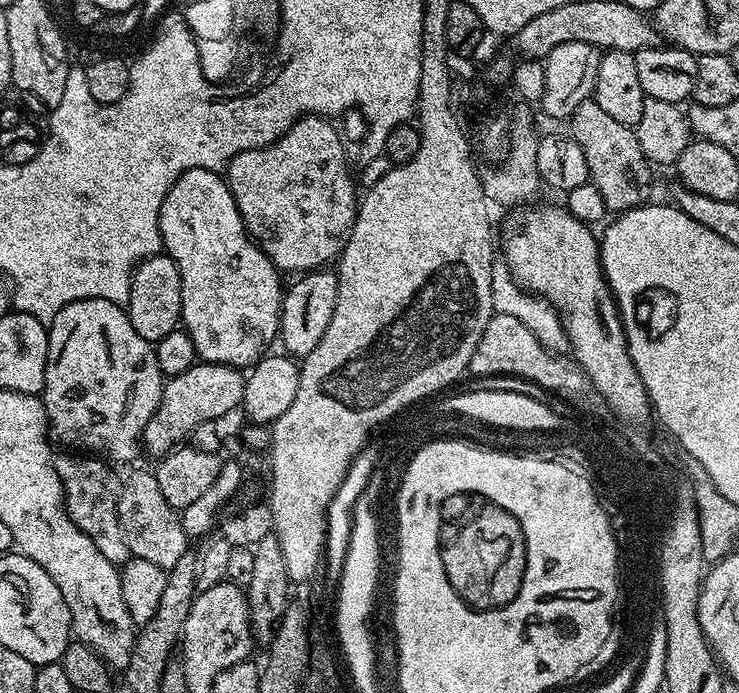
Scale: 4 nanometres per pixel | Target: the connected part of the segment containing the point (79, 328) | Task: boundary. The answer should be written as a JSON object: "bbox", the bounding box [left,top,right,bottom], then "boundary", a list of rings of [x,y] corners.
{"bbox":[42,298,166,460],"boundary":[[[86,298],[85,300],[70,302],[65,308],[58,310],[56,317],[47,325],[47,330],[48,361],[46,362],[46,378],[44,379],[42,399],[48,411],[48,422],[51,431],[55,433],[55,435],[57,432],[66,443],[73,444],[73,446],[76,447],[73,449],[83,450],[88,454],[103,454],[105,457],[121,456],[124,460],[134,459],[136,451],[138,453],[141,451],[144,427],[152,423],[154,412],[158,410],[166,383],[166,377],[158,366],[155,347],[153,347],[149,340],[142,338],[142,334],[138,334],[138,330],[134,330],[127,311],[125,311],[121,305],[115,304],[114,302],[106,302],[106,298]]]}

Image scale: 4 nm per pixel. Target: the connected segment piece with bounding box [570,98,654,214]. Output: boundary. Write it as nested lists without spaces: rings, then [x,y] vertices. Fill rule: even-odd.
[[[594,98],[582,101],[574,109],[571,124],[572,140],[578,142],[578,146],[582,146],[582,154],[586,154],[588,179],[598,186],[598,194],[602,194],[602,202],[606,202],[609,213],[629,212],[649,203],[654,168],[642,154],[642,146],[638,146],[635,127],[610,118]]]

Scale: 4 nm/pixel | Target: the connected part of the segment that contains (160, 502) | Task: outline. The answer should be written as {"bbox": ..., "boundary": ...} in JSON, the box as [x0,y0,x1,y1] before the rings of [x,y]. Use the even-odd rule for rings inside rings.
{"bbox":[118,471,190,570],"boundary":[[[155,471],[136,472],[133,476],[123,477],[118,498],[118,518],[132,556],[146,558],[146,562],[154,562],[154,566],[167,570],[178,562],[178,558],[182,558],[184,552],[189,551],[190,537],[184,532],[180,512],[166,502]]]}

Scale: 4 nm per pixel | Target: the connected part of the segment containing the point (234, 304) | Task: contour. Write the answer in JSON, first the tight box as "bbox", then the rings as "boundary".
{"bbox":[160,168,282,370],"boundary":[[[195,168],[194,170],[183,172],[178,178],[178,182],[174,182],[174,186],[170,186],[170,190],[162,202],[160,236],[164,239],[163,251],[176,263],[180,271],[180,281],[182,282],[182,310],[180,311],[180,319],[183,331],[188,332],[194,342],[197,357],[206,364],[225,364],[231,368],[239,368],[241,370],[255,364],[261,356],[269,351],[268,343],[271,340],[275,341],[280,331],[280,306],[282,303],[282,284],[280,288],[280,279],[282,279],[282,276],[270,262],[270,258],[266,253],[249,236],[246,226],[242,222],[242,214],[238,214],[238,206],[234,202],[234,194],[228,188],[227,179],[219,171],[210,168]]]}

